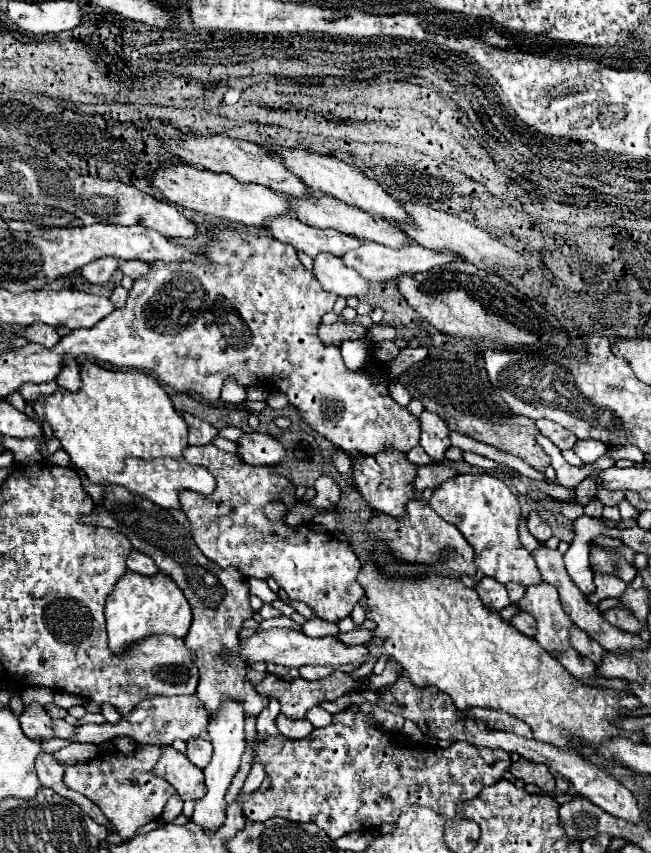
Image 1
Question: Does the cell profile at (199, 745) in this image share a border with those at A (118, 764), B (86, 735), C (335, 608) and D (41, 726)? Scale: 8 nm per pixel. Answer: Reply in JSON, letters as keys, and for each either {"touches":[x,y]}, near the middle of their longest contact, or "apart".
{"A":"apart","B":{"touches":[195,737]},"C":"apart","D":"apart"}

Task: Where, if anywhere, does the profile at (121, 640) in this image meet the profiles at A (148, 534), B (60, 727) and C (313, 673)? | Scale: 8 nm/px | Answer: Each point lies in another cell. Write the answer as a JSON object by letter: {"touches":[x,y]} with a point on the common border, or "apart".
{"A":{"touches":[185,598]},"B":"apart","C":"apart"}

